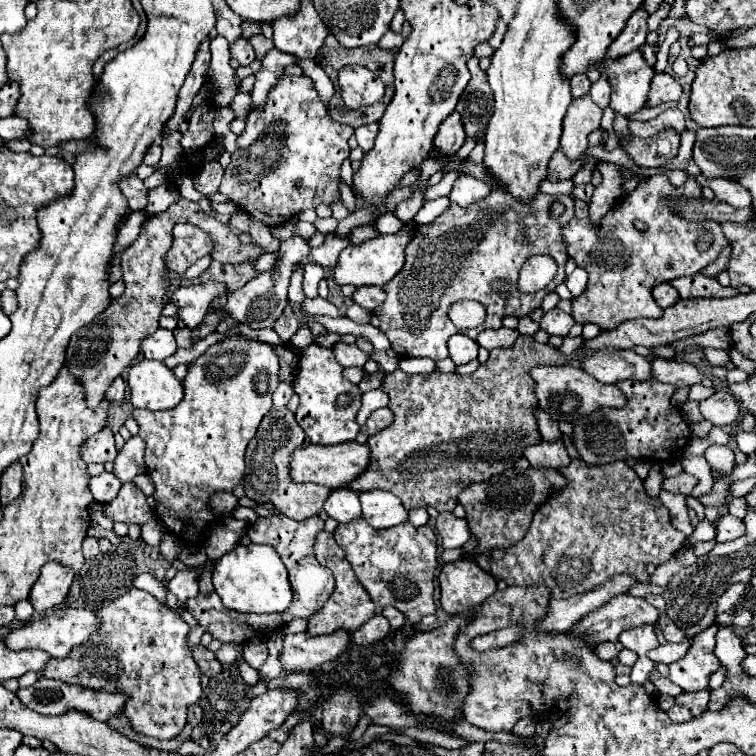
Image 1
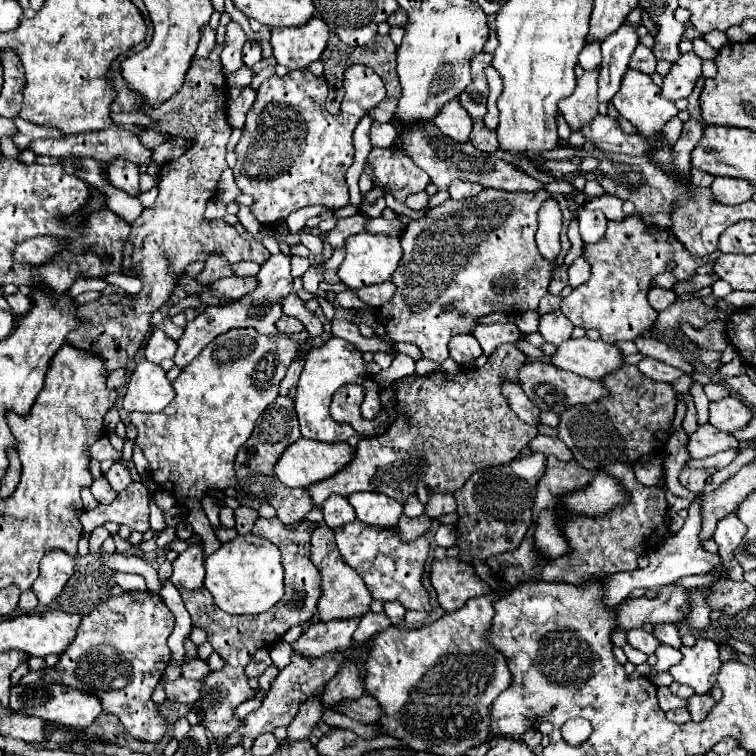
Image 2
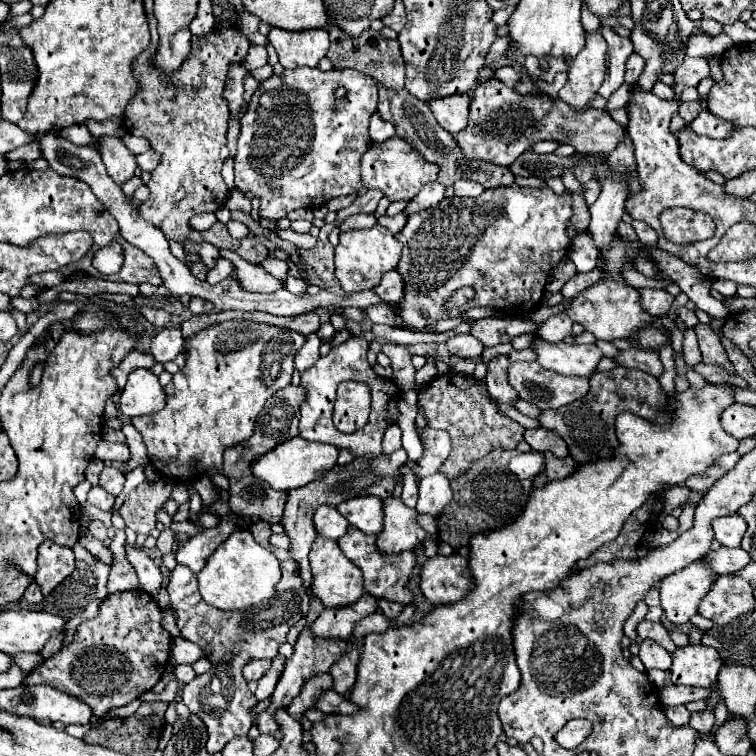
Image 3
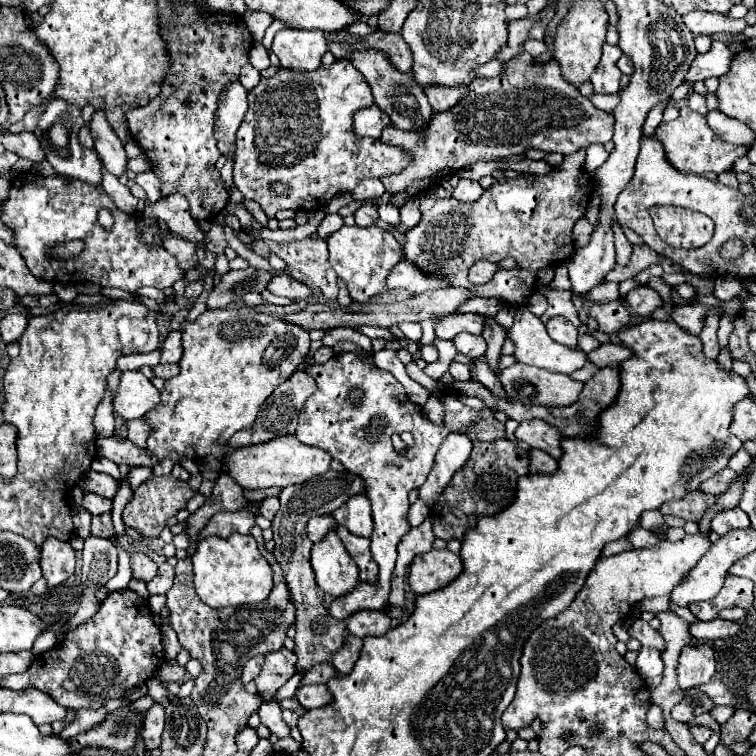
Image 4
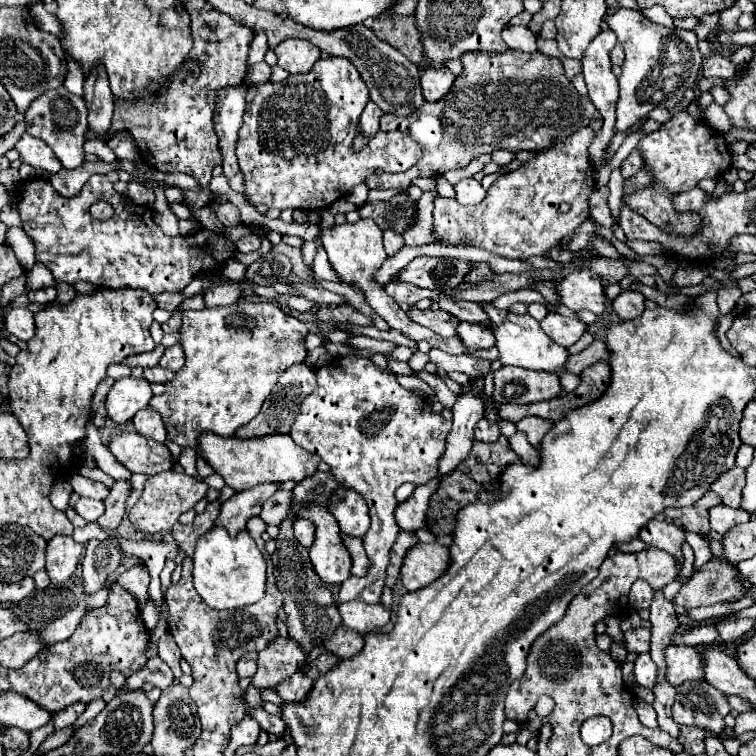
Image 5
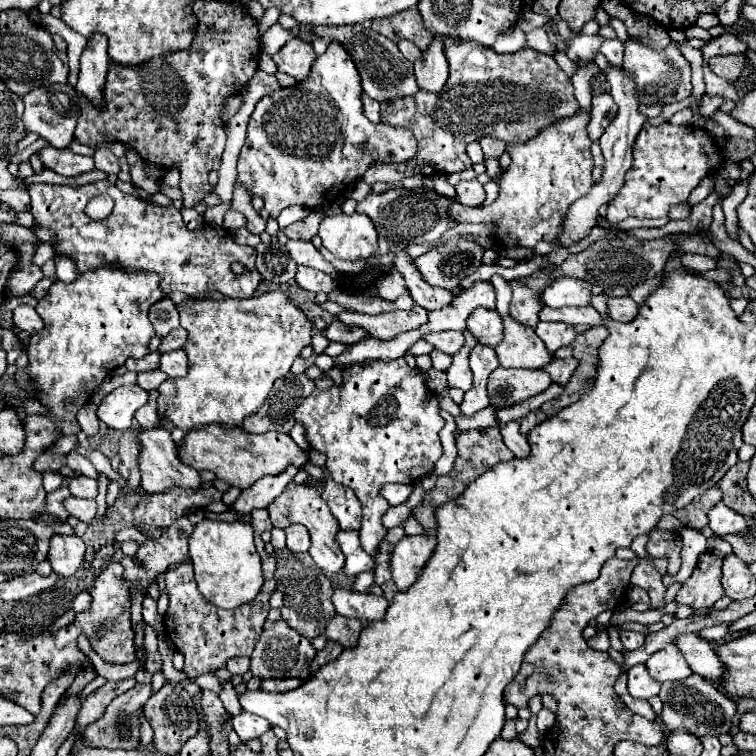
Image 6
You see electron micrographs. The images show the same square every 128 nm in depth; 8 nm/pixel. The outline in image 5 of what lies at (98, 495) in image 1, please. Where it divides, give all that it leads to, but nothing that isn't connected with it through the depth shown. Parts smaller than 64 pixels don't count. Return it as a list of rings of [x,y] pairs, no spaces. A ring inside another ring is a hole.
[[[80,498],[74,508],[76,508],[76,512],[78,512],[84,520],[94,522],[94,520],[104,512],[104,502],[92,500],[92,498]]]

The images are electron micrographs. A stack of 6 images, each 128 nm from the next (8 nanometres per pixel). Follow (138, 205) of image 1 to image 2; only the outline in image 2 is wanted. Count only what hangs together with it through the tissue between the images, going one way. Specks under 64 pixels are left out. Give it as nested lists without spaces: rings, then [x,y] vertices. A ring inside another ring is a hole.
[[[114,160],[108,164],[108,178],[112,182],[112,186],[128,192],[130,196],[138,196],[140,188],[140,172],[136,164],[128,164],[124,160]]]

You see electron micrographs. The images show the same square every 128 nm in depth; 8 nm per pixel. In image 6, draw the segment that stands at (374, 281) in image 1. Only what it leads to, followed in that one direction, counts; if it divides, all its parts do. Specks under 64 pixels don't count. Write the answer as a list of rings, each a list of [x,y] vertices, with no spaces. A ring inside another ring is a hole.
[[[360,214],[326,216],[320,224],[318,236],[322,238],[322,246],[336,258],[350,262],[370,258],[378,250],[378,232],[372,220]],[[434,332],[434,334],[424,336],[424,340],[430,342],[436,350],[450,354],[450,356],[454,356],[466,342],[462,332]]]

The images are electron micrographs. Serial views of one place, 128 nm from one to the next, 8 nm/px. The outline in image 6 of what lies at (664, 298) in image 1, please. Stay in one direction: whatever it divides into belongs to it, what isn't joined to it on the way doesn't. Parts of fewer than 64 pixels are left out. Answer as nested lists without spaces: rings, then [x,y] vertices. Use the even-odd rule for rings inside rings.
[[[612,296],[608,298],[608,316],[612,320],[630,322],[634,316],[638,316],[638,304],[630,296]]]

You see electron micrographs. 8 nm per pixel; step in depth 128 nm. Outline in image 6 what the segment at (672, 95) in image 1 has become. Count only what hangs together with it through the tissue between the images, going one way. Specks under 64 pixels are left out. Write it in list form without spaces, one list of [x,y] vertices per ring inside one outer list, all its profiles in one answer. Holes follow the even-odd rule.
[[[732,54],[732,56],[714,56],[710,58],[708,66],[710,70],[724,78],[724,80],[734,80],[740,76],[740,70],[742,70],[742,64],[744,64],[744,56],[742,54]]]

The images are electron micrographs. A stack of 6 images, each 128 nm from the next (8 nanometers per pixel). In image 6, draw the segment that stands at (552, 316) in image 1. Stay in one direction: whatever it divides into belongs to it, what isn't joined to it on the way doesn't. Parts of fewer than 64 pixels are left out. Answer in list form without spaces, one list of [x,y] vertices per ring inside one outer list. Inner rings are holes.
[[[538,322],[536,334],[544,340],[550,352],[556,352],[560,346],[572,344],[578,332],[572,324],[566,324],[566,322]]]

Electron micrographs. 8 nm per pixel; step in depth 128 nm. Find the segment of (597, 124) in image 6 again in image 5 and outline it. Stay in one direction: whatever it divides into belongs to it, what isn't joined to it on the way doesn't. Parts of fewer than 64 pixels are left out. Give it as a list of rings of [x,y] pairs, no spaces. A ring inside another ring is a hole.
[[[602,30],[594,40],[592,44],[588,46],[588,52],[584,54],[582,58],[582,74],[584,74],[584,80],[586,80],[586,86],[588,86],[588,96],[590,100],[594,102],[594,106],[600,110],[600,114],[604,116],[604,126],[600,128],[600,132],[594,136],[592,144],[594,144],[594,150],[604,150],[608,146],[608,142],[614,138],[616,130],[614,130],[614,120],[616,120],[616,114],[614,114],[614,106],[616,106],[616,100],[618,100],[618,78],[616,74],[612,72],[612,62],[610,62],[610,50],[616,46],[616,36],[612,30]]]

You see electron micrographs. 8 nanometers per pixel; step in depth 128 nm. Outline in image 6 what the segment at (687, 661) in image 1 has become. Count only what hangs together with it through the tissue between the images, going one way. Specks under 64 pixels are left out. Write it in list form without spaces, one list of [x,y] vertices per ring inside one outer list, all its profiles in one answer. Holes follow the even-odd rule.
[[[670,644],[668,648],[662,648],[646,662],[650,676],[658,682],[676,682],[692,676],[692,670],[688,668],[682,652],[676,648],[676,644]]]

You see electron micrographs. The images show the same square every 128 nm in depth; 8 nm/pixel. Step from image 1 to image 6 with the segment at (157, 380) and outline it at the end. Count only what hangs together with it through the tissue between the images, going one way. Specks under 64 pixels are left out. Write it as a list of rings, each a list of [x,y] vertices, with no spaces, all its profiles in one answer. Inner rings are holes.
[[[138,384],[114,388],[98,406],[98,418],[116,430],[128,430],[132,426],[134,412],[148,402],[148,392]]]

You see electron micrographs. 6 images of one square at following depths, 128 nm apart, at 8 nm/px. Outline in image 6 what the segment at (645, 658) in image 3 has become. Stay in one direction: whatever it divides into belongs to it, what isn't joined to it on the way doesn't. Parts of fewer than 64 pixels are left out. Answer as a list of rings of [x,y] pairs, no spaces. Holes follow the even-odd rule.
[[[636,664],[628,670],[628,692],[634,698],[648,700],[650,696],[656,696],[660,692],[660,682],[648,676],[646,664]]]

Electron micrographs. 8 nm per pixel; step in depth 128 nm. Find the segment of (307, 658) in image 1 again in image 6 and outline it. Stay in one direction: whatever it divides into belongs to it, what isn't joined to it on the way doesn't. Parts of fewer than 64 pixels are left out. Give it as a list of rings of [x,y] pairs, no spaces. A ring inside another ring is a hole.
[[[404,358],[376,360],[364,368],[348,368],[340,388],[324,390],[318,400],[316,392],[310,394],[294,412],[294,420],[306,428],[310,448],[328,456],[326,468],[332,480],[352,488],[360,498],[364,506],[360,544],[372,558],[388,532],[382,524],[382,516],[390,508],[388,500],[380,496],[384,484],[414,484],[428,476],[442,456],[438,432],[444,428],[444,418],[438,414],[438,400],[426,396],[428,388],[422,376]],[[374,570],[364,572],[364,574],[358,574],[356,580],[354,580],[354,584],[352,584],[352,590],[360,592],[360,594],[368,594],[372,584],[374,584]]]

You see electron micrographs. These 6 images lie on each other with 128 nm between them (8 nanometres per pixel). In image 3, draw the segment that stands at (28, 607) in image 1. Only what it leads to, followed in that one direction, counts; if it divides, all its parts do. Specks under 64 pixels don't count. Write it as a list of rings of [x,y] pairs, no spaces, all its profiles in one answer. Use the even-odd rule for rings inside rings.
[[[30,584],[28,588],[26,588],[26,592],[24,592],[24,600],[28,602],[28,604],[40,604],[42,602],[42,592],[40,592],[40,588],[38,588],[38,584]]]

